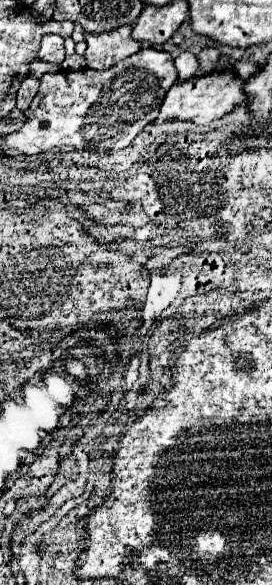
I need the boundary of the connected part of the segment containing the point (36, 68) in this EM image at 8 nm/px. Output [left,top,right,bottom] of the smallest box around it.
[30,60,58,78]

